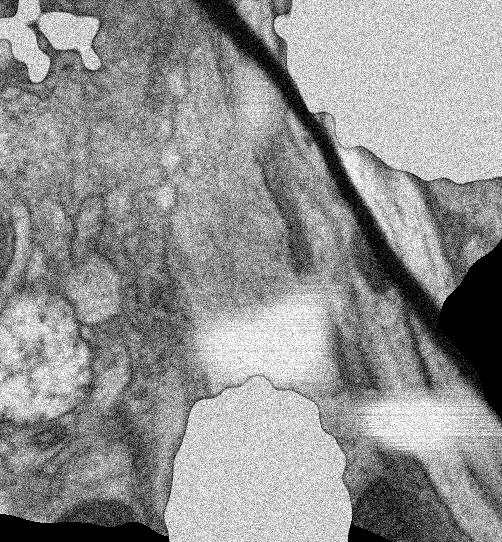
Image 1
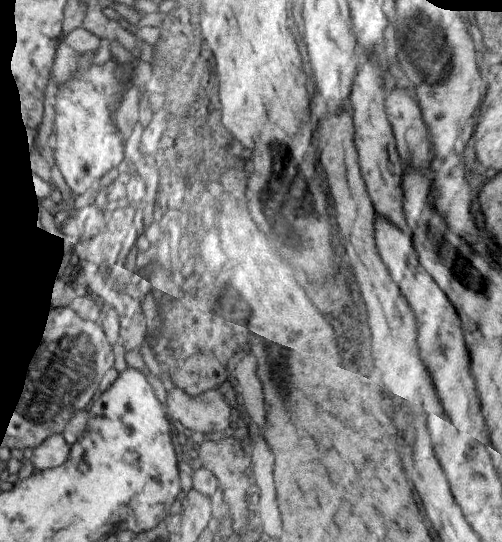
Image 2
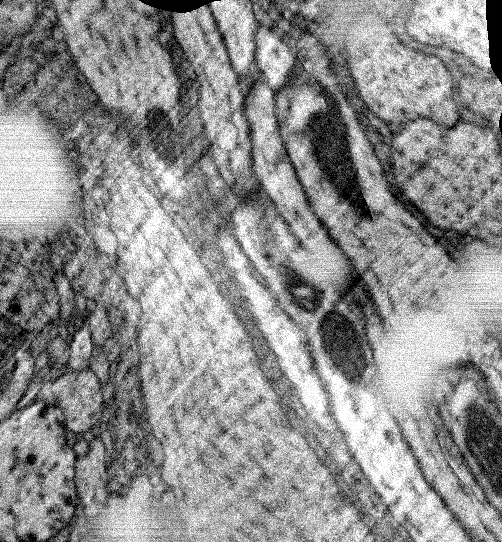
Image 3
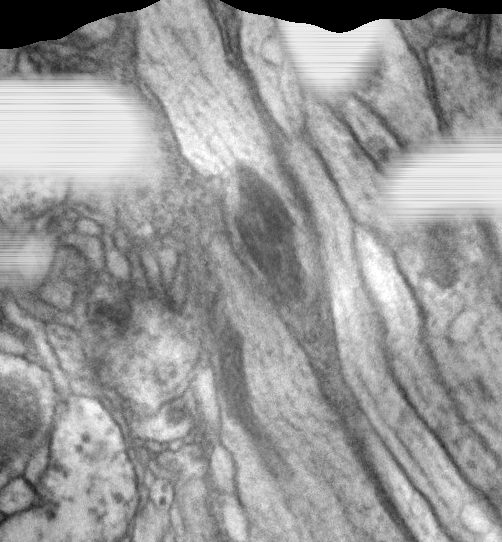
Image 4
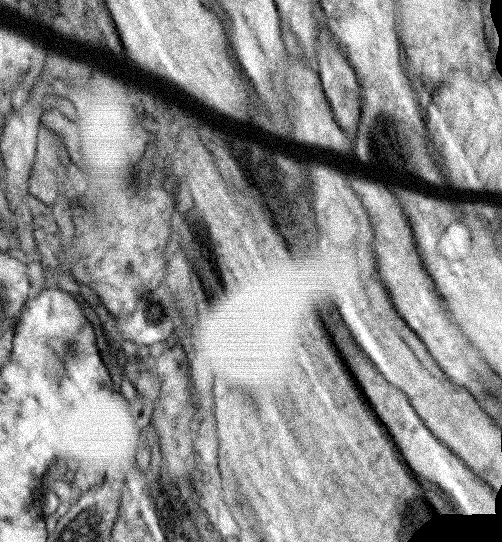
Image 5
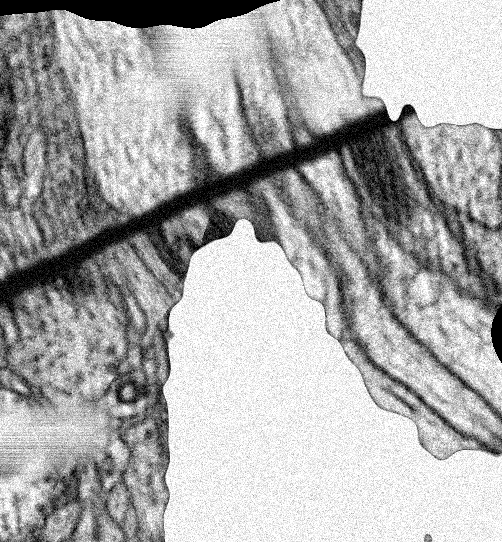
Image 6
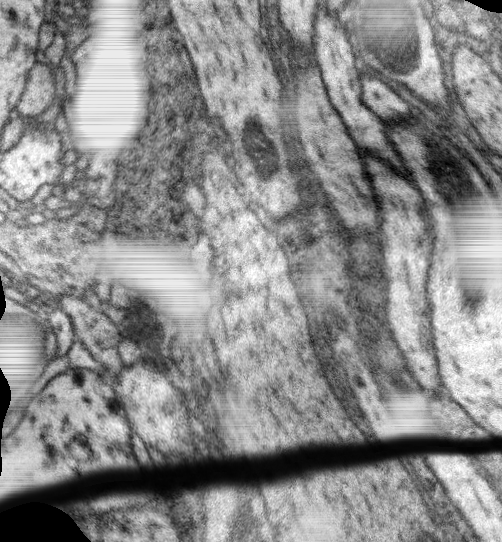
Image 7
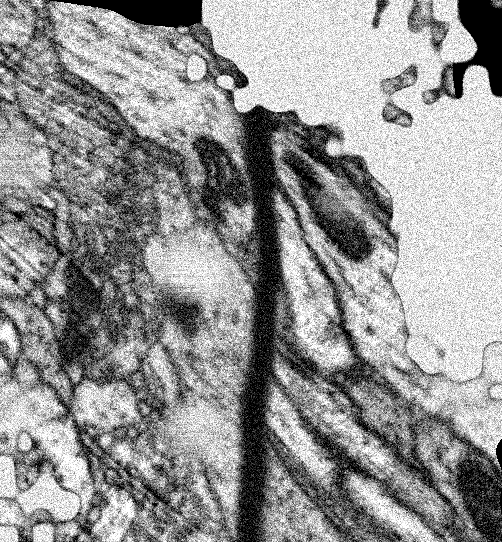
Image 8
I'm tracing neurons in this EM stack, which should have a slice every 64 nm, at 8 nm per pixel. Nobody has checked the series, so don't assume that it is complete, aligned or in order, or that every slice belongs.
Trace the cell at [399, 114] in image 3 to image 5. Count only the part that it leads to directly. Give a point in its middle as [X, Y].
[439, 33]

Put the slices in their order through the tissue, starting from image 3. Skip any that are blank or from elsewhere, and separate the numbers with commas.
3, 1, 7, 8, 2, 4, 5, 6

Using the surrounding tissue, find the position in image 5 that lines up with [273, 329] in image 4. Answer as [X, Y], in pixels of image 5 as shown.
[245, 208]

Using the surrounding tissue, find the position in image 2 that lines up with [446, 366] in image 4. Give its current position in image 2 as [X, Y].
[492, 382]

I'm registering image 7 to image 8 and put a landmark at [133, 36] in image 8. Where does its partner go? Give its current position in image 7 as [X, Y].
[223, 9]

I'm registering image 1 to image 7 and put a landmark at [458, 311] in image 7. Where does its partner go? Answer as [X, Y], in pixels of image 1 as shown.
[383, 209]

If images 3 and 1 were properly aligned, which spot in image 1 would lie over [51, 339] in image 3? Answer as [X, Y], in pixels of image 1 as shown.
[52, 211]

